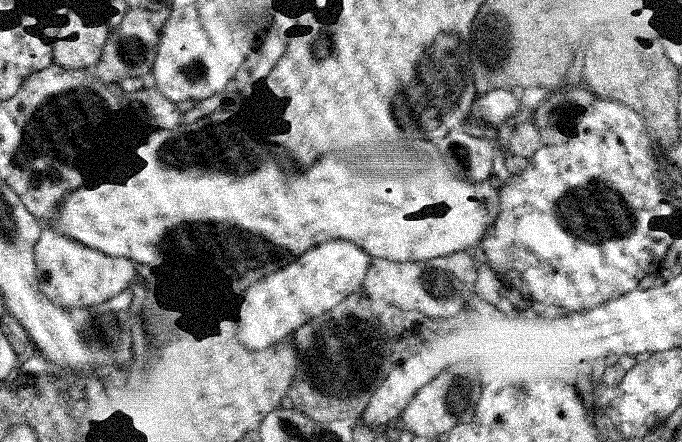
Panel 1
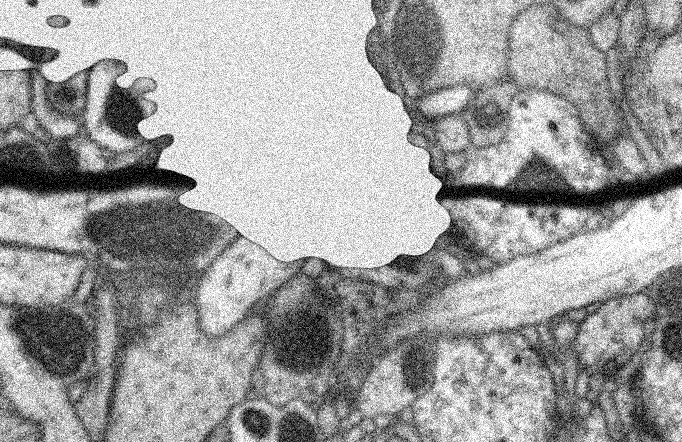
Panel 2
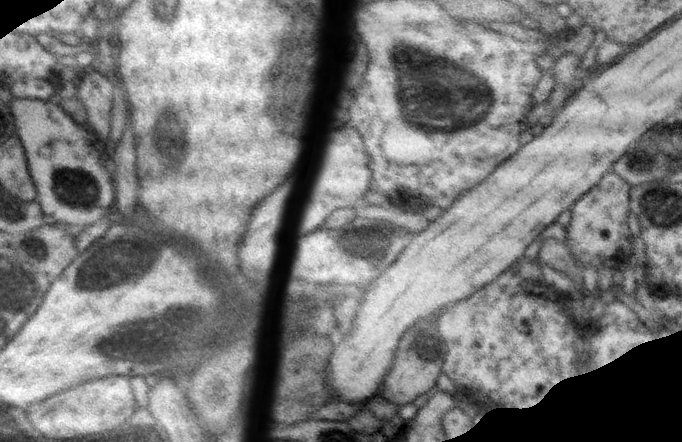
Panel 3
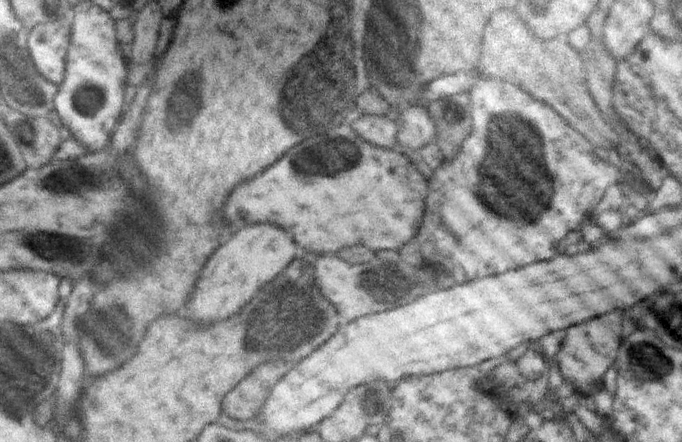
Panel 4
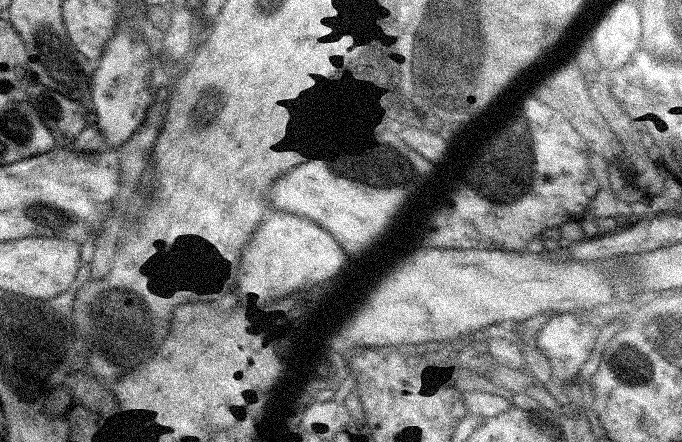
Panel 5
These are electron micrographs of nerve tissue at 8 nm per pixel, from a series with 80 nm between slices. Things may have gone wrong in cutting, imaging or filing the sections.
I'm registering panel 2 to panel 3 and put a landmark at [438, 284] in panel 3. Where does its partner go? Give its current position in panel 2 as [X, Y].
[449, 322]

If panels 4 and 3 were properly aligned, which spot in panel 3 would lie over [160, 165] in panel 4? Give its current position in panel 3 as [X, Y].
[172, 227]

